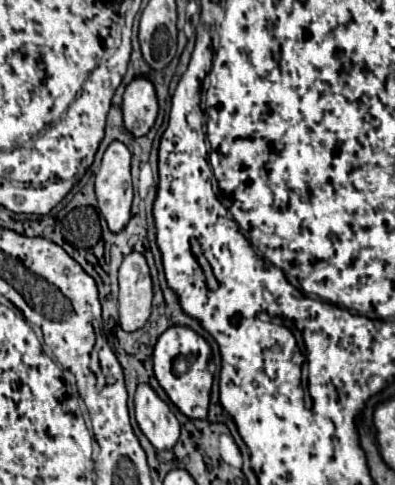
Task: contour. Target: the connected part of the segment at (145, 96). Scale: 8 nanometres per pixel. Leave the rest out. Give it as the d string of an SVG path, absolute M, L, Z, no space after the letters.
M144 77L134 79L126 87L122 115L124 115L124 127L134 137L144 137L152 129L158 115L158 101L154 87L148 79Z

